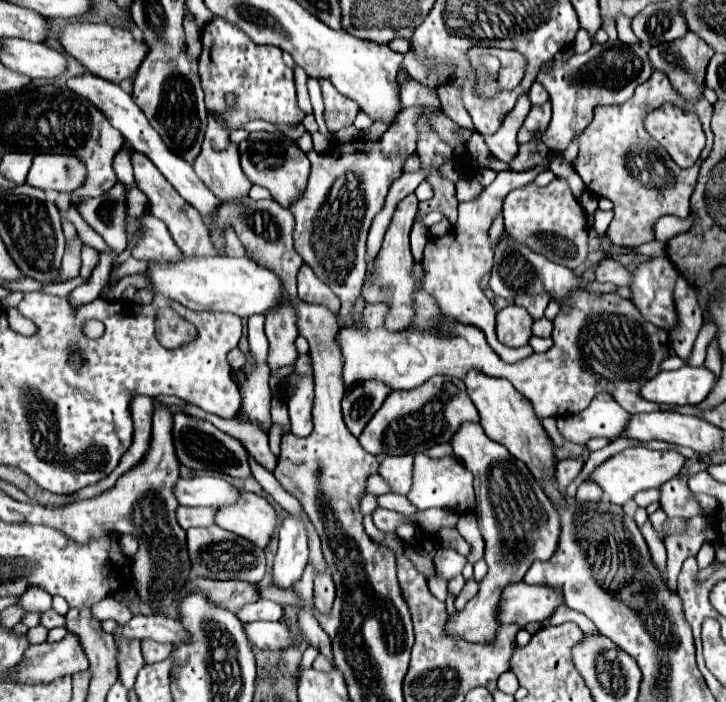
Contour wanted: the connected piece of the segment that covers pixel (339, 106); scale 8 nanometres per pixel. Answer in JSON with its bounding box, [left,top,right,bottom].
[321,79,359,133]

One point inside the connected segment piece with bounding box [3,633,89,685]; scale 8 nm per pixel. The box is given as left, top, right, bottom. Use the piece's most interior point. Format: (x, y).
(44, 663)

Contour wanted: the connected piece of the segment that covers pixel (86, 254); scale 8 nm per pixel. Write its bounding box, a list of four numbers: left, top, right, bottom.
[81,245,99,279]

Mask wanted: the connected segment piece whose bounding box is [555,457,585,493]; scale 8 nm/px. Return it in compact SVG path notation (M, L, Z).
M583 457L563 459L563 461L557 463L557 475L555 475L555 481L557 481L557 489L559 489L559 493L565 493L567 485L581 473L583 463L585 463Z

